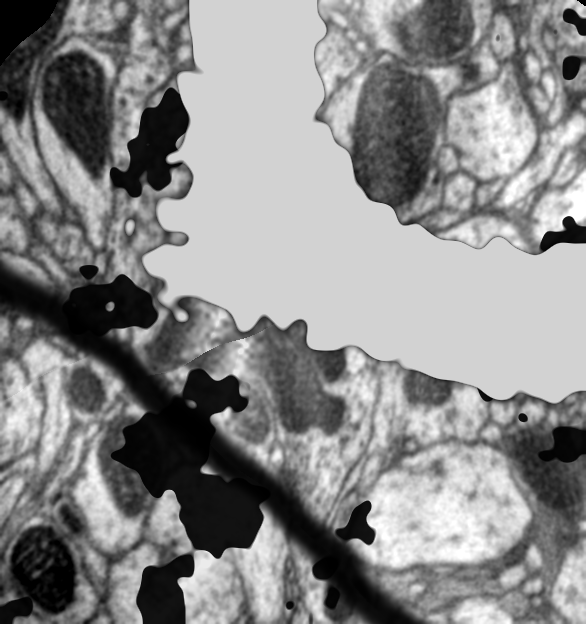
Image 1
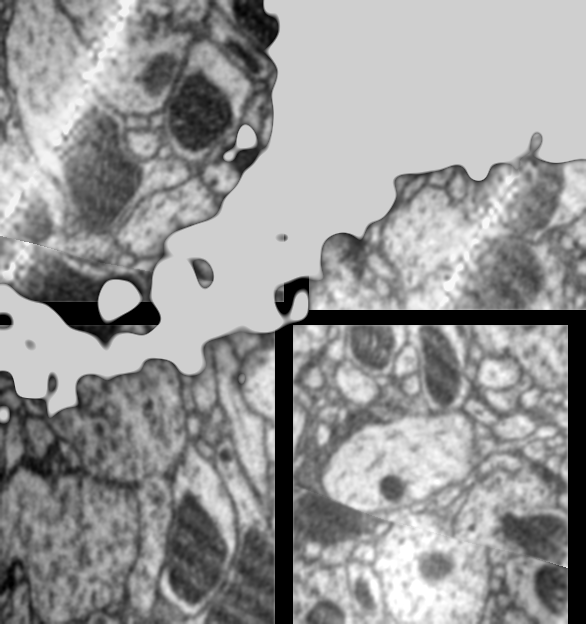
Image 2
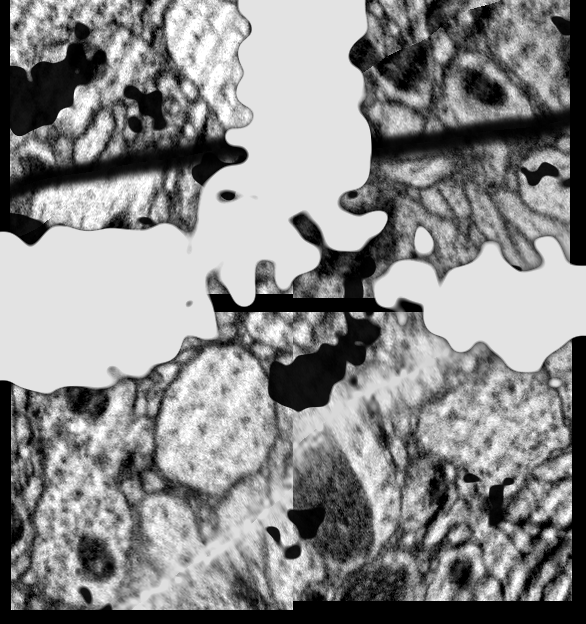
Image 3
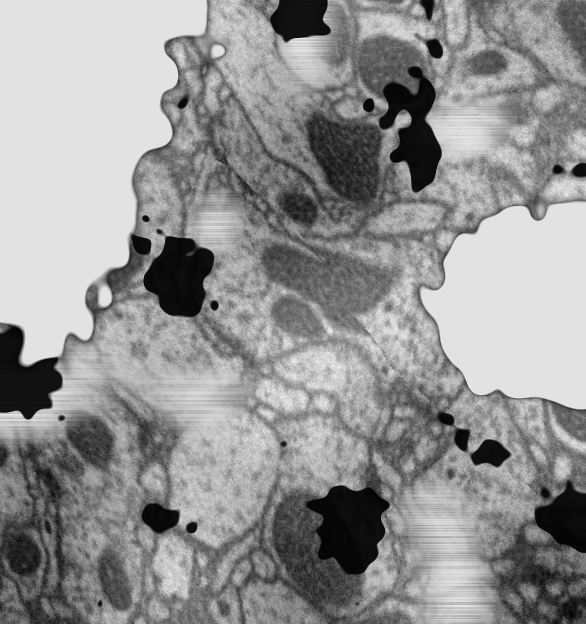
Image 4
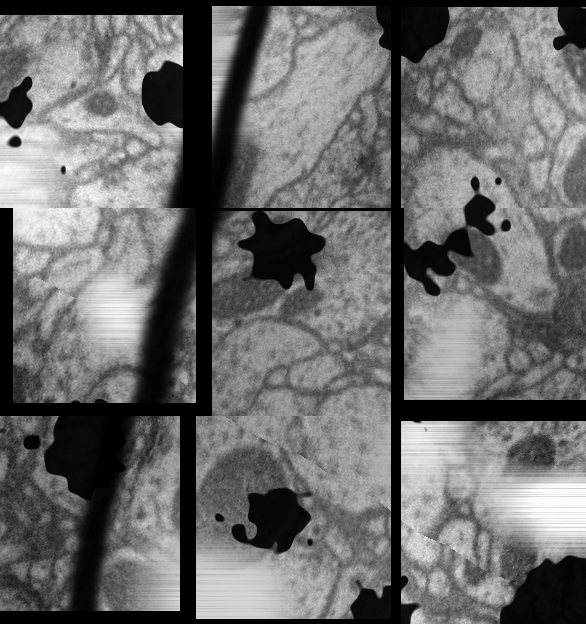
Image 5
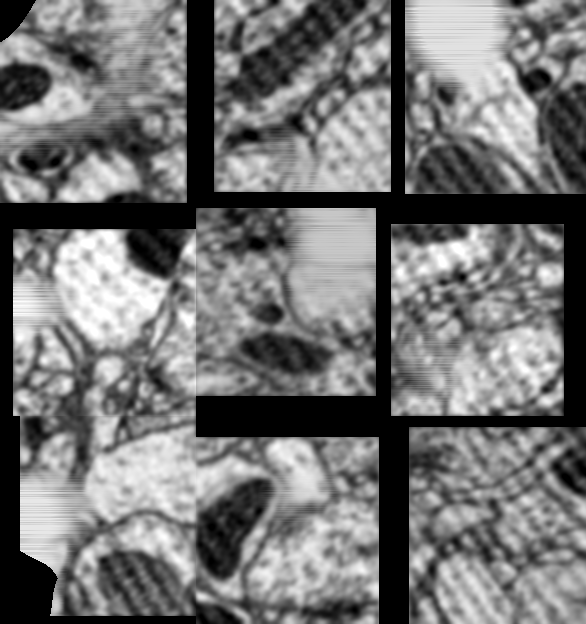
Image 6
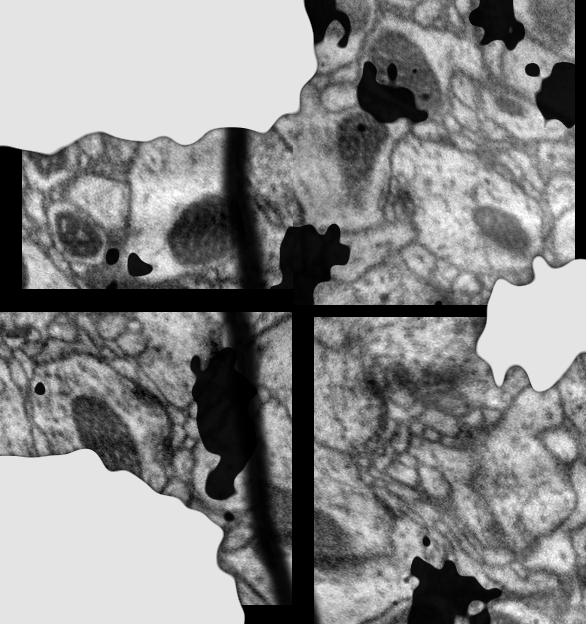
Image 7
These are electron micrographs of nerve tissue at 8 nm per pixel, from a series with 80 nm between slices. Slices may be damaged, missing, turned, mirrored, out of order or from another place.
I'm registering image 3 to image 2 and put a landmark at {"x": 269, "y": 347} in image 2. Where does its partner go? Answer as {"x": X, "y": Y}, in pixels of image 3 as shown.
{"x": 523, "y": 153}

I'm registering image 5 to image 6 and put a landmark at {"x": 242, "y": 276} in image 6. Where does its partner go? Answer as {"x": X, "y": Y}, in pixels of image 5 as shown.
{"x": 344, "y": 308}

